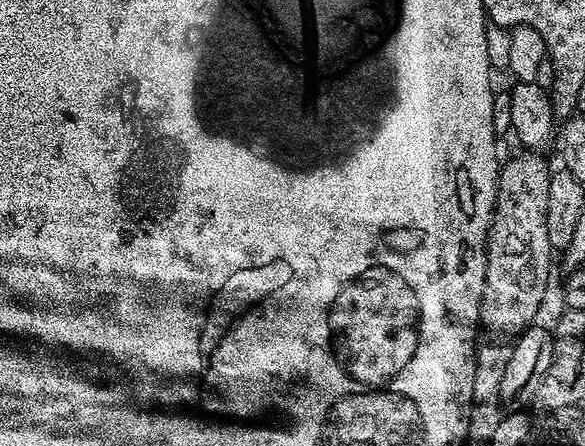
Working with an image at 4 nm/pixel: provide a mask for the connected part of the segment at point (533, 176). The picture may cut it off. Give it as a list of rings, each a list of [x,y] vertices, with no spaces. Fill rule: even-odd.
[[[525,151],[525,156],[503,161],[496,182],[496,205],[492,211],[492,221],[488,227],[486,254],[486,282],[480,303],[480,324],[496,338],[515,338],[526,328],[533,327],[538,305],[546,290],[546,282],[553,275],[550,234],[546,234],[546,205],[550,202],[550,167],[537,153]]]

